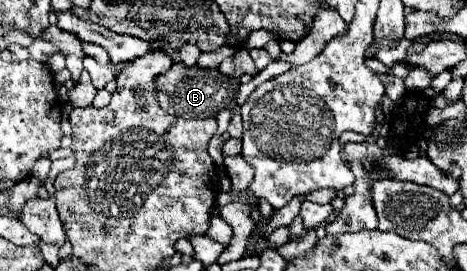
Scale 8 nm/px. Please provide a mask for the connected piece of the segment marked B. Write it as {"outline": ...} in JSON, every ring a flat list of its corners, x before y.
{"outline":[[178,62,164,76,156,80,156,88,158,88,160,108,172,116,214,118,220,110,240,112,240,106,236,102,240,80,236,76,222,74,218,68,200,68,200,66,188,68,182,62]]}

